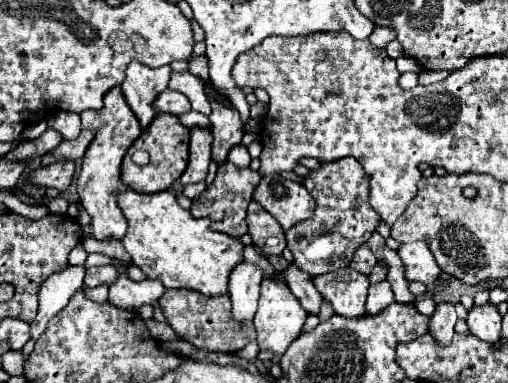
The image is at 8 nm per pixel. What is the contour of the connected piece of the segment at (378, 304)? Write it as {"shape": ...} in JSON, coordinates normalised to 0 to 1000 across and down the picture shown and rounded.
{"shape":[[[748,734],[740,744],[728,744],[724,786],[720,786],[720,817],[724,822],[740,822],[744,812],[760,807],[768,791],[776,791],[776,765],[768,760],[764,734]]]}

